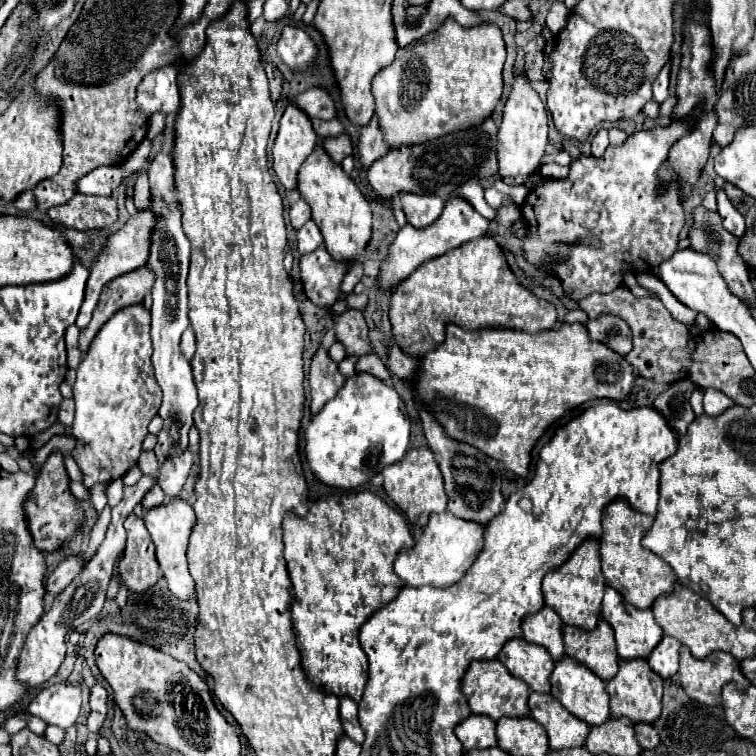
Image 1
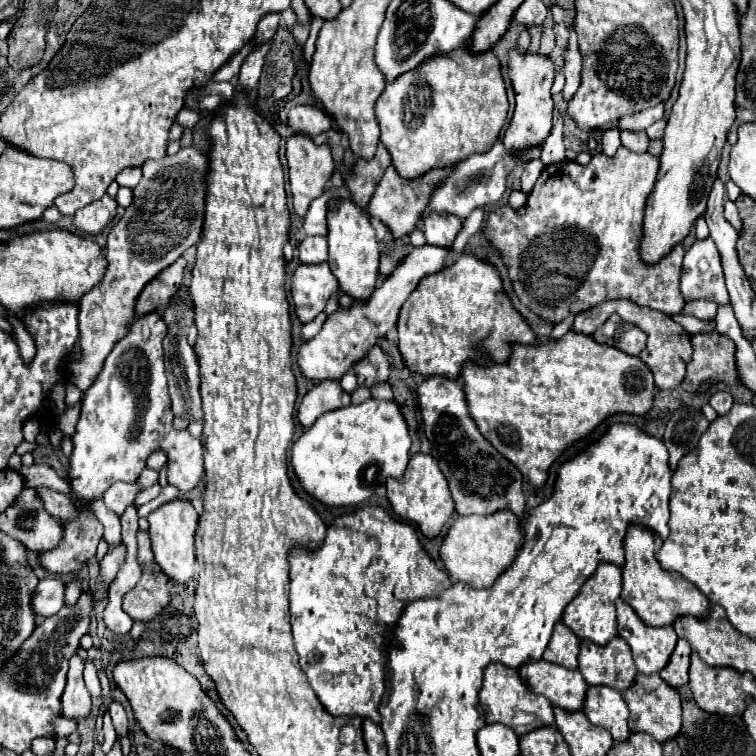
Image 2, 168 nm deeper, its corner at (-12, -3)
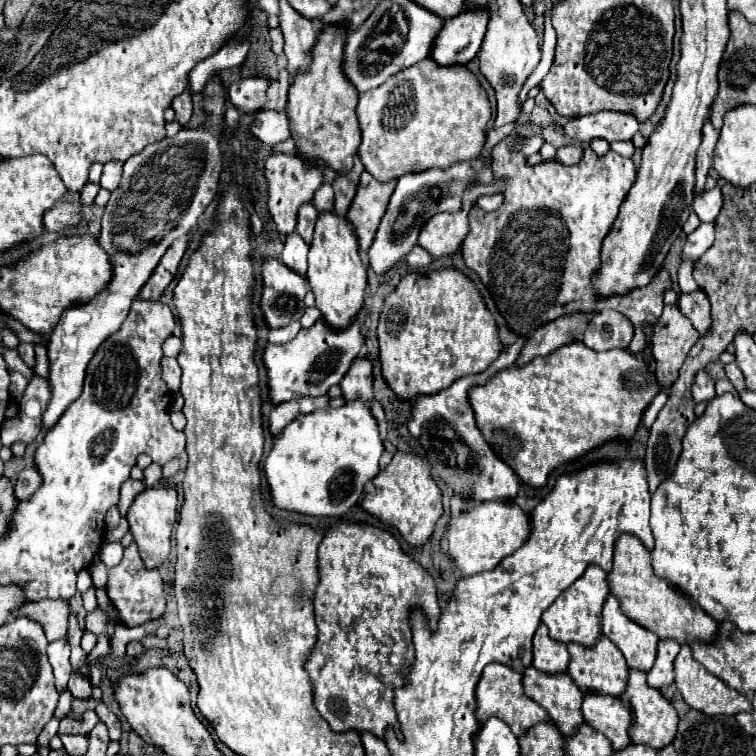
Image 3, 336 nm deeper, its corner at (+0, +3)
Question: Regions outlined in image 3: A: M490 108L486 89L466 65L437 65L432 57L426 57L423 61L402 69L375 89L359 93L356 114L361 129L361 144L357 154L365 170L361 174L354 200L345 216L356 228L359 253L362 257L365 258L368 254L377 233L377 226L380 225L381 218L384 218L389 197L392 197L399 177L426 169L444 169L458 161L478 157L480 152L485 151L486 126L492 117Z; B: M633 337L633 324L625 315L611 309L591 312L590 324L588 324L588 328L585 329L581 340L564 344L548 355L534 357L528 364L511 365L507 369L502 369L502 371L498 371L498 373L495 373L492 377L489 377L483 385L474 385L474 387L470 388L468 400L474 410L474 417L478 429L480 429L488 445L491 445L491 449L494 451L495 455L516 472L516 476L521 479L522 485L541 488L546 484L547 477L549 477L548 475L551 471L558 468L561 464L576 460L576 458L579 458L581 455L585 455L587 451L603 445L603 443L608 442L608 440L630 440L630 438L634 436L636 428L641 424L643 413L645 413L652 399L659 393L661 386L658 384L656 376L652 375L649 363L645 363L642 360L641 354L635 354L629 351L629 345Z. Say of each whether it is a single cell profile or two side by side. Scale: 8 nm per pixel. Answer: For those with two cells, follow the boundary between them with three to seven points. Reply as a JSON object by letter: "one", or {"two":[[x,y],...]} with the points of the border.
{"A":{"two":[[365,169],[378,180],[396,180]]},"B":{"two":[[581,339],[590,348],[598,351],[605,351],[616,347],[628,350]]}}

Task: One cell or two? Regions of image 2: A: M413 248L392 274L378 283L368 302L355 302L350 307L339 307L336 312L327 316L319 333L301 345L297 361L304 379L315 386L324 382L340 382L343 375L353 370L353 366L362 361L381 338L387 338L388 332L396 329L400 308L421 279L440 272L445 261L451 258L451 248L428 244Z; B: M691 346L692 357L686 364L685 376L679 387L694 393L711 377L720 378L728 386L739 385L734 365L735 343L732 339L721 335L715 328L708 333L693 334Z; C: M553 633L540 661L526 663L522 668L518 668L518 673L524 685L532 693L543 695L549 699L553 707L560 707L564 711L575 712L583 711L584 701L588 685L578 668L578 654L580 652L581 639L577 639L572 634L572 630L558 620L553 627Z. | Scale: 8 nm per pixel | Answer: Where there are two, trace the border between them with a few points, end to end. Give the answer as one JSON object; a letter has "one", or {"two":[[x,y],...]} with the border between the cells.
{"A":"one","B":"one","C":{"two":[[542,660],[559,664],[576,670]]}}

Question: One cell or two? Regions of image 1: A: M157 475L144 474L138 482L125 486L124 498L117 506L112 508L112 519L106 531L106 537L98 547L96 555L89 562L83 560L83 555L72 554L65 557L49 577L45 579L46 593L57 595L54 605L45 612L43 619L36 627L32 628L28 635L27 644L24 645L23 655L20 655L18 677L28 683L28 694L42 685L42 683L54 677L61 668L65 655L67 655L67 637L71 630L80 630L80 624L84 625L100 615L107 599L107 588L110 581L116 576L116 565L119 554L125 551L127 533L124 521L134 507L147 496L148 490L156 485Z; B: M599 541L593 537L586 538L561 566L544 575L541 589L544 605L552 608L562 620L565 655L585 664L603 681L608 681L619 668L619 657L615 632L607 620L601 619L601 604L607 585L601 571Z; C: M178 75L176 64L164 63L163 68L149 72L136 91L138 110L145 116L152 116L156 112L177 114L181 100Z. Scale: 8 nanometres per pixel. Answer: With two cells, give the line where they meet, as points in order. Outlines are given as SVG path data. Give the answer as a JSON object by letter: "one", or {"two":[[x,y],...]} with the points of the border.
{"A":{"two":[[86,563],[82,571],[57,595]]},"B":{"two":[[600,618],[591,629],[584,629],[576,625],[563,625]]},"C":"one"}

